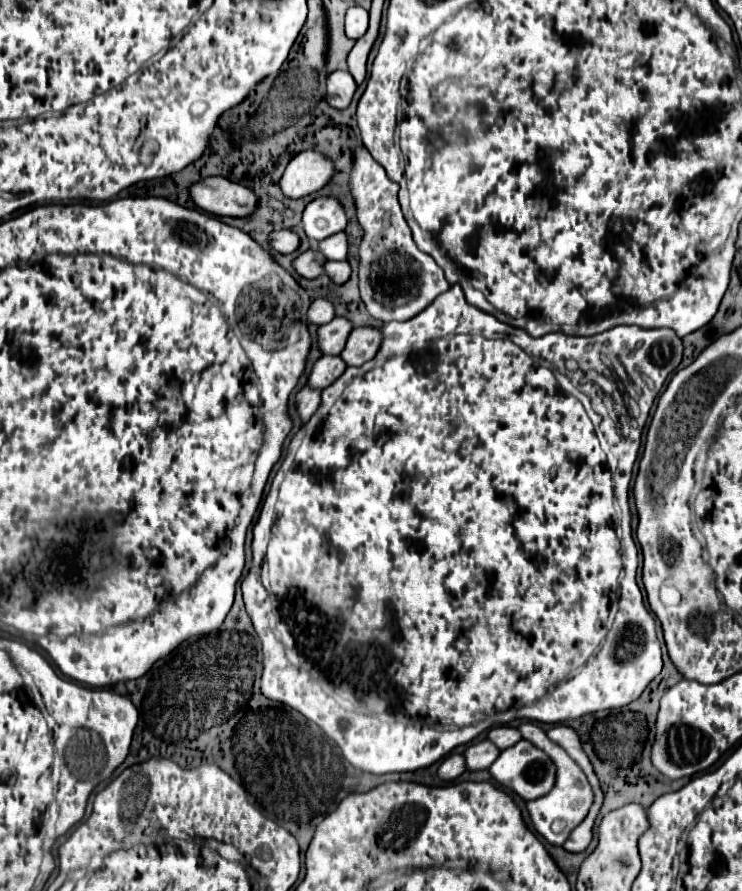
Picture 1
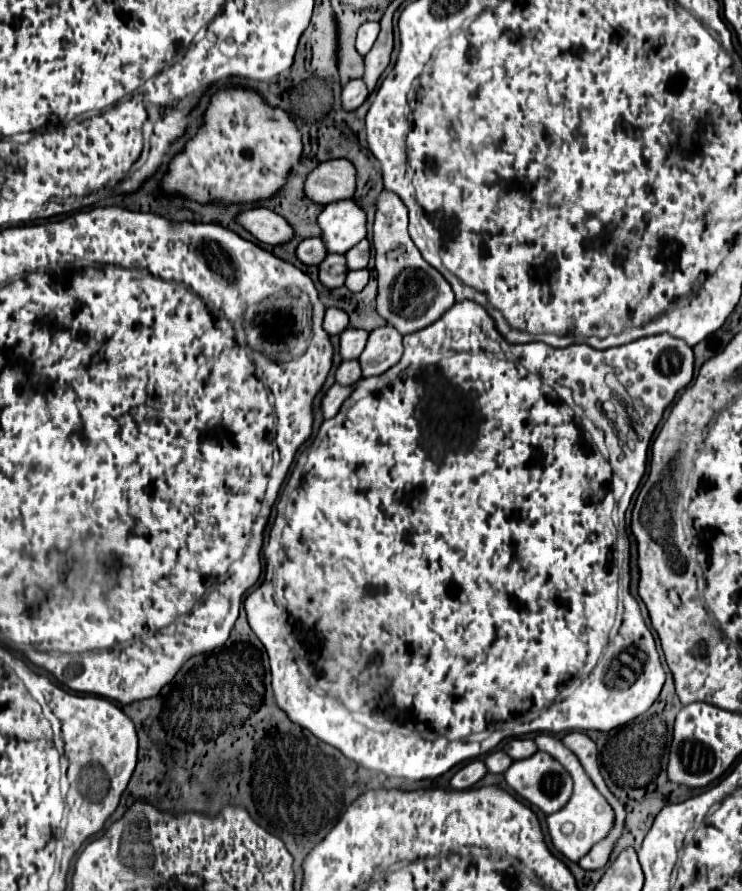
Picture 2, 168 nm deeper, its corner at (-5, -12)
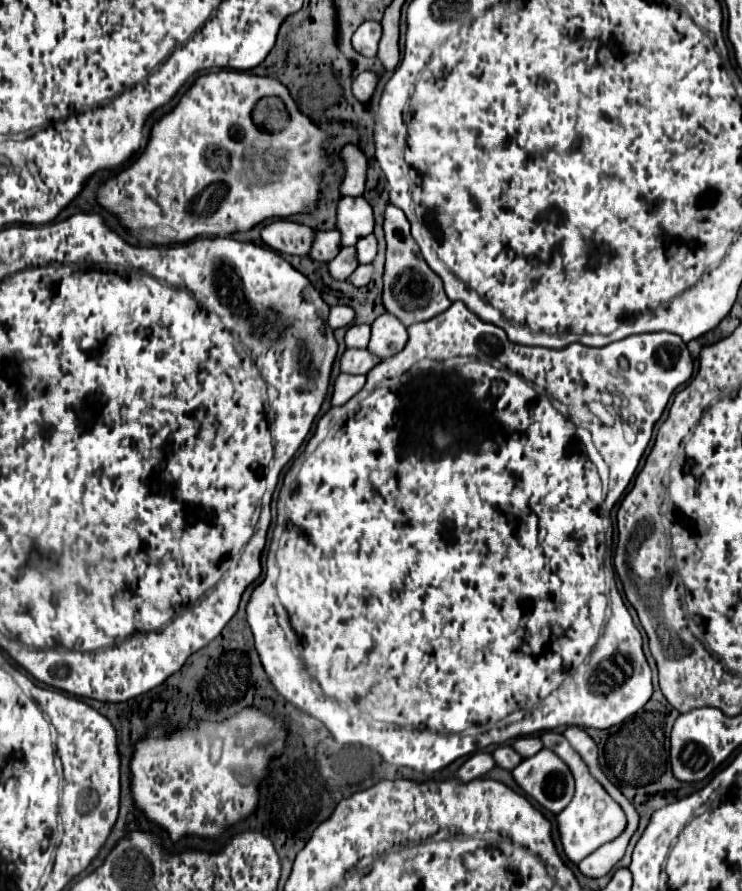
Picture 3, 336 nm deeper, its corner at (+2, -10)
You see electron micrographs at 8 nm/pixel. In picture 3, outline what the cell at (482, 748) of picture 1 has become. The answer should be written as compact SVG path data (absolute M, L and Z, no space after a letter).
M499 746L493 752L493 760L495 760L497 766L501 766L505 770L513 770L521 762L521 756L511 746Z

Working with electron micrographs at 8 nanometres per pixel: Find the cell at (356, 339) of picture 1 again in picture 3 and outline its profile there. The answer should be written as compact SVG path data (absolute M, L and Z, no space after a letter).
M385 312L371 324L371 340L367 350L377 358L387 360L397 352L401 352L405 342L407 342L407 328L395 316Z

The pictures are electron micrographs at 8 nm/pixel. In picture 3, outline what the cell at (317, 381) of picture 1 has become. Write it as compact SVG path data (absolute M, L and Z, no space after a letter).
M345 350L345 354L341 356L341 372L345 374L367 374L375 364L379 364L381 360L375 360L375 356L371 356L367 350Z

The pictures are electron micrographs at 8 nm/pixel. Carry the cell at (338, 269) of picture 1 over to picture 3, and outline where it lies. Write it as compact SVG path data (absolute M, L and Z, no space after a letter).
M361 264L357 266L357 270L351 274L349 282L353 286L365 286L369 280L371 280L371 272L373 272L373 266L371 264Z

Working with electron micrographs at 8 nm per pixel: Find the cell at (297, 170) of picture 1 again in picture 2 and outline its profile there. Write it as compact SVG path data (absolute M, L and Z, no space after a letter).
M346 158L322 162L306 178L308 198L322 206L352 198L354 192L356 192L356 170L354 164Z

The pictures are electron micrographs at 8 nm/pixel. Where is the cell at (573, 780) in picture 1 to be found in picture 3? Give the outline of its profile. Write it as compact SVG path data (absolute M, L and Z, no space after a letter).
M543 732L541 742L545 748L553 750L569 766L569 770L575 778L575 796L569 802L569 806L557 814L557 828L559 828L559 838L561 838L561 846L565 850L565 856L573 864L577 864L585 856L595 852L601 844L613 840L615 836L619 836L619 832L623 832L625 814L619 808L619 804L615 804L615 800L611 800L611 796L607 796L607 792L603 792L603 786L587 772L587 766L583 766L581 756L567 744L563 734Z

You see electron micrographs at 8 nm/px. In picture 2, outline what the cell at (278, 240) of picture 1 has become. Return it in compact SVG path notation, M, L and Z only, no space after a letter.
M306 238L298 244L296 256L304 262L304 264L320 264L326 258L328 250L326 246L322 246L322 238Z

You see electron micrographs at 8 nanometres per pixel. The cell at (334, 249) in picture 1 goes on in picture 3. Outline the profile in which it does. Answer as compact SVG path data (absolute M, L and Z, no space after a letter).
M369 234L365 236L363 240L359 240L355 244L357 248L357 262L359 264L369 264L373 258L375 258L375 252L377 252L377 242L375 242L375 236Z

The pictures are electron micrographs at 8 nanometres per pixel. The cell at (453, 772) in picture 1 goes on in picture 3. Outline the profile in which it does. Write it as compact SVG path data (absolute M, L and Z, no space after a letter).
M477 752L455 772L455 778L459 782L471 782L471 780L475 780L479 776L485 776L493 766L495 766L495 762L493 762L491 754Z

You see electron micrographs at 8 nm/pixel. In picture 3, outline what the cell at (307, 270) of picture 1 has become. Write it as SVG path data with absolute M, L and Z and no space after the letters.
M341 248L339 254L327 262L329 274L335 280L347 280L351 276L351 272L357 268L357 260L355 260L355 248Z

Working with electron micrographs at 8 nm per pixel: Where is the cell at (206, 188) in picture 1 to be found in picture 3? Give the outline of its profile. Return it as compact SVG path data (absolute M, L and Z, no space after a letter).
M285 218L271 220L261 228L261 238L269 248L281 254L297 254L297 256L305 256L309 252L313 234L315 232L309 226L289 222Z

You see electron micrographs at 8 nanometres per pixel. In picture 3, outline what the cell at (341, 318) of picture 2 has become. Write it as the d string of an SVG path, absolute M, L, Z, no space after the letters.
M333 306L329 310L329 318L327 318L327 324L335 330L335 328L341 328L341 326L349 326L353 322L355 314L351 312L351 308L347 306Z

